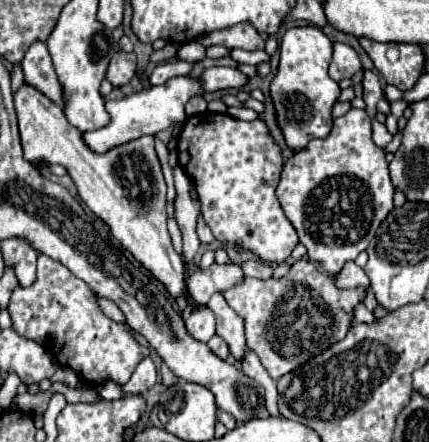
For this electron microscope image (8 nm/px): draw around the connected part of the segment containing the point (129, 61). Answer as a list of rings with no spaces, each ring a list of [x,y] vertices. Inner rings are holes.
[[[118,50],[110,60],[110,68],[108,68],[106,78],[114,86],[124,86],[124,84],[128,84],[132,80],[134,72],[136,72],[136,54],[134,52],[126,54],[126,52]]]

